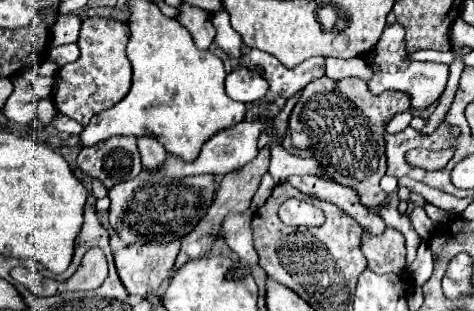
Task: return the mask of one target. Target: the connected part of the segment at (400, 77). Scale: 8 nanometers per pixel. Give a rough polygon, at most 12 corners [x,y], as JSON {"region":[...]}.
{"region":[[404,27],[384,29],[368,59],[372,95],[402,91],[422,111],[446,87],[448,65],[408,57]]}

